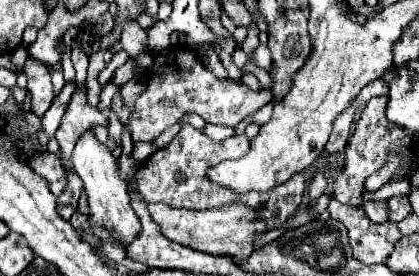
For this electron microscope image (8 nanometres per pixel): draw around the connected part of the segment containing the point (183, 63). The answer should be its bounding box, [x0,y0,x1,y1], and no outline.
[111,46,273,142]

